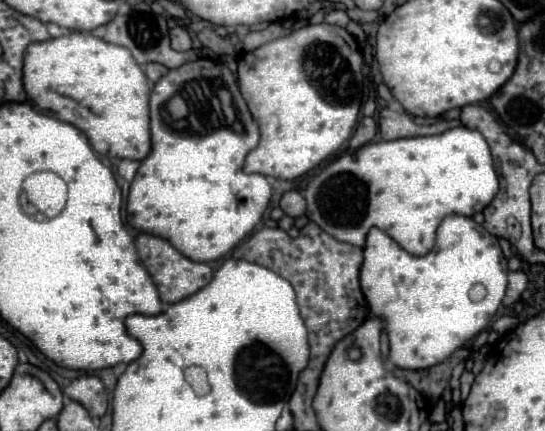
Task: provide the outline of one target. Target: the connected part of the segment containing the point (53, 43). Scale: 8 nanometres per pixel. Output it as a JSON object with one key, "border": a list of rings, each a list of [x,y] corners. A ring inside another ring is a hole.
{"border":[[[71,32],[61,38],[33,42],[25,52],[23,84],[33,108],[83,130],[91,148],[107,158],[143,160],[151,152],[149,97],[155,83],[145,76],[127,48],[109,44],[91,32]]]}

